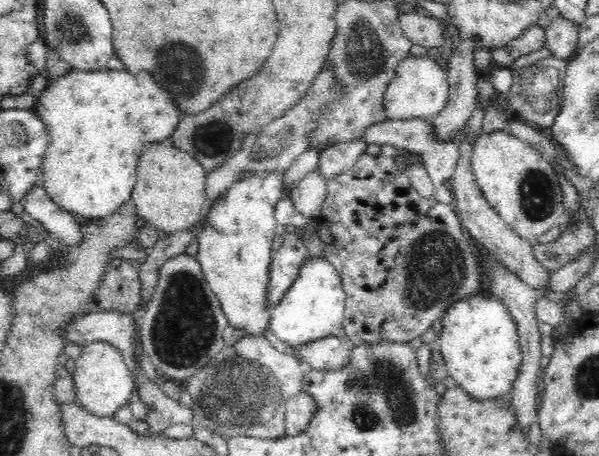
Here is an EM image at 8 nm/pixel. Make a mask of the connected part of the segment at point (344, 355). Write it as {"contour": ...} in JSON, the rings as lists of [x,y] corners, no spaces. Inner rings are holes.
{"contour":[[[336,336],[304,346],[304,350],[299,352],[302,357],[300,360],[304,360],[305,364],[312,366],[313,369],[321,371],[346,369],[348,365],[351,365],[354,353],[354,347],[346,346]]]}

